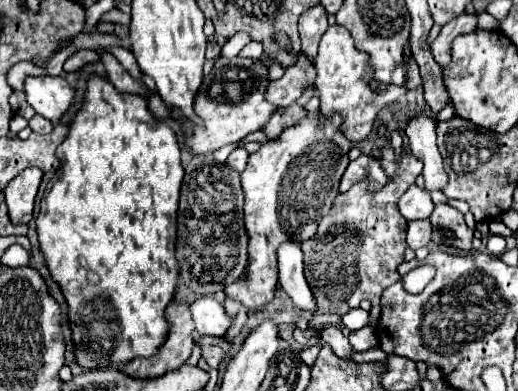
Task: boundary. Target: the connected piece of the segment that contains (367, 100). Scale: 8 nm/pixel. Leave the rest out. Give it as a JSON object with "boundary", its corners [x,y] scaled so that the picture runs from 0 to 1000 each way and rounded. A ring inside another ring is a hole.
{"boundary":[[[639,64],[631,74],[631,84],[624,90],[620,110],[616,110],[616,136],[608,146],[608,176],[612,176],[612,197],[608,197],[608,228],[616,238],[616,289],[624,299],[639,299],[643,289],[654,289],[662,315],[658,315],[658,340],[666,340],[670,355],[681,361],[681,371],[697,366],[701,355],[708,355],[708,345],[716,340],[720,309],[728,299],[728,289],[755,269],[774,258],[774,248],[788,233],[809,223],[815,202],[809,187],[809,171],[797,143],[792,146],[788,161],[792,179],[792,199],[786,199],[776,223],[763,217],[736,217],[732,233],[716,233],[712,207],[720,202],[720,182],[712,171],[708,156],[708,136],[697,136],[685,125],[681,115],[681,95],[674,90],[670,74],[662,74],[658,64]]]}

